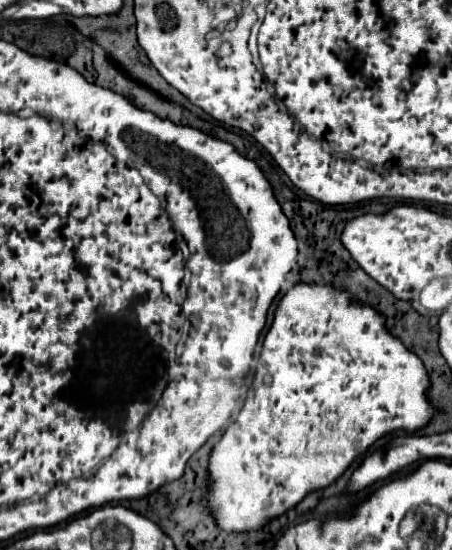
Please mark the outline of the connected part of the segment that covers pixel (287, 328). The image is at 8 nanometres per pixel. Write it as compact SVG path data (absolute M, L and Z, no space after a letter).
M323 283L295 285L293 289L287 291L287 295L277 305L275 321L273 321L269 333L265 335L265 343L263 343L263 349L261 349L261 359L257 363L255 379L253 379L253 385L249 389L247 401L241 409L241 413L237 415L237 421L233 421L227 427L221 441L213 447L213 453L211 453L211 459L209 459L211 487L209 487L209 495L207 495L207 507L213 513L217 525L221 529L227 529L227 531L259 529L269 519L273 519L273 517L285 513L287 509L295 507L309 491L323 489L323 487L331 485L351 465L351 461L355 457L368 452L375 439L379 439L379 437L383 437L391 431L397 431L397 429L405 429L405 431L413 433L413 431L425 427L429 423L431 415L433 415L433 407L429 405L429 401L425 397L427 387L429 387L429 377L427 377L427 371L425 371L423 363L419 361L419 357L415 357L415 353L407 351L405 345L397 337L387 333L387 329L383 325L383 317L379 317L379 313L375 313L375 309L371 309L367 305L351 303L343 291L337 291L335 287L325 287Z

